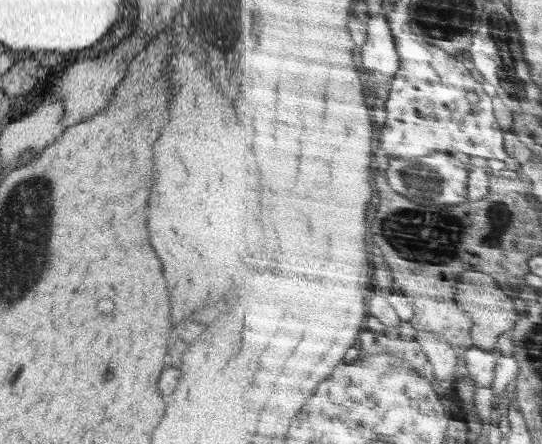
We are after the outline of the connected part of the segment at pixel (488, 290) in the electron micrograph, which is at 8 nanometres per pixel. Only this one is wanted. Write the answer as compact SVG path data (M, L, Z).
M471 271L459 277L456 286L456 303L459 303L465 312L471 313L471 317L475 320L475 327L471 332L474 345L488 352L497 349L499 337L511 331L519 323L519 319L523 318L517 309L517 300L511 297L506 290L501 289L497 280L485 273Z

